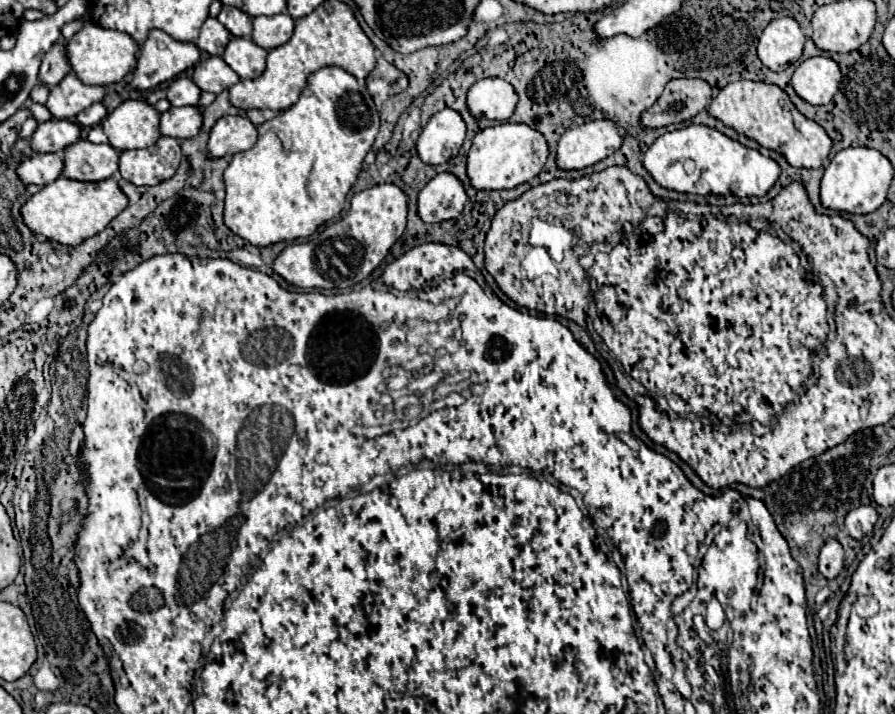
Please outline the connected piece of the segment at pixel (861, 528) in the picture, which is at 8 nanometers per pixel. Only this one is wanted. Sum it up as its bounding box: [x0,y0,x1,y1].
[844,505,878,539]

